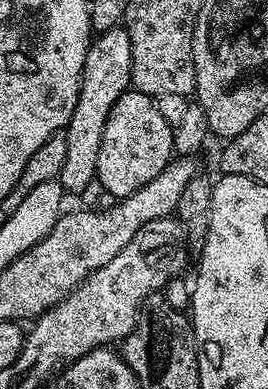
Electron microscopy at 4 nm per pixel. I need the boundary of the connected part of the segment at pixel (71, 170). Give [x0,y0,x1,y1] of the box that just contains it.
[56,27,132,193]

